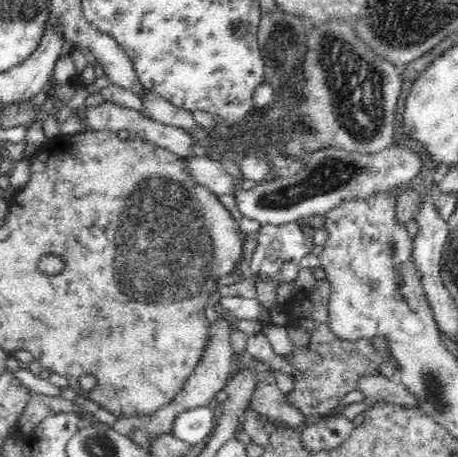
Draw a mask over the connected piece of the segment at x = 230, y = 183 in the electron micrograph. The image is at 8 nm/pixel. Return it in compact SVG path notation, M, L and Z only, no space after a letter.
M198 155L183 159L186 164L185 171L191 175L191 179L213 194L223 196L234 194L237 190L236 179L223 169L221 163Z

